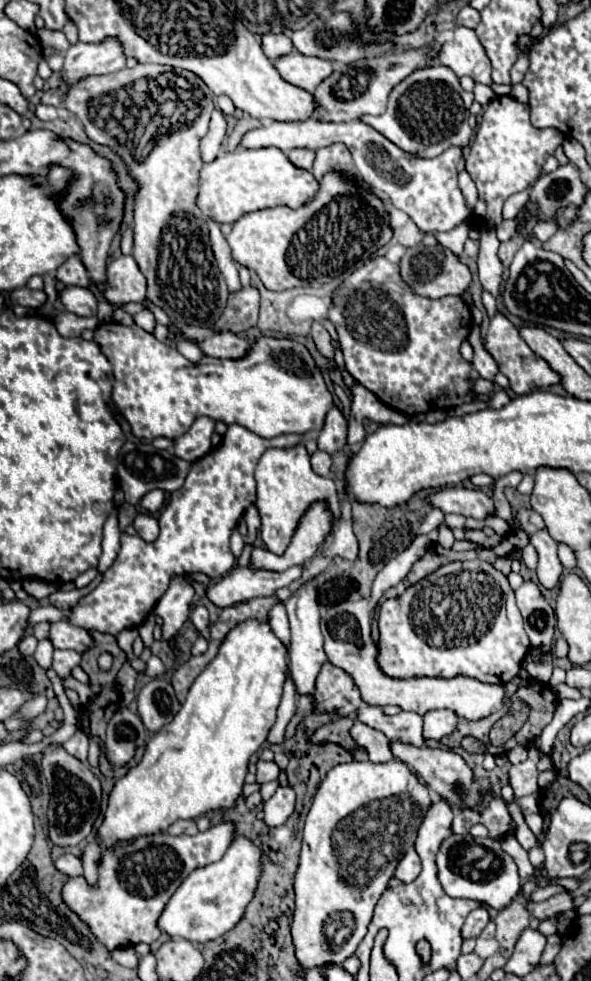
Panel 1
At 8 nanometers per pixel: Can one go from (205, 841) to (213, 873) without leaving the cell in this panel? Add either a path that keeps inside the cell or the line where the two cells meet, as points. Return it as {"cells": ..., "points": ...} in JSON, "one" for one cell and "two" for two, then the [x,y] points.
{"cells":"two","points":[[163,935],[157,927],[157,921],[160,914],[164,911],[166,904],[174,895],[174,892],[196,868],[201,868],[221,860],[234,839]]}

